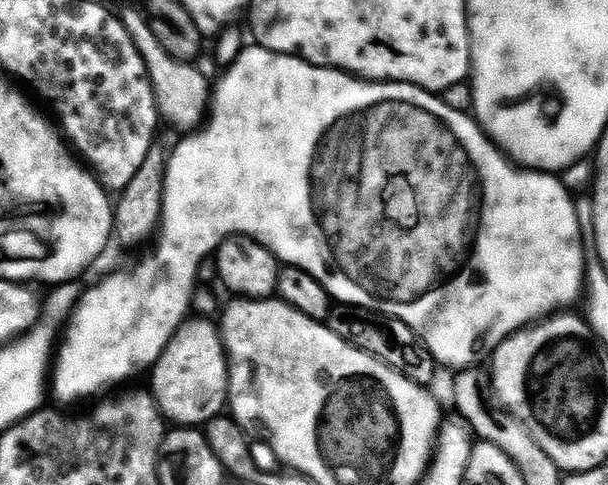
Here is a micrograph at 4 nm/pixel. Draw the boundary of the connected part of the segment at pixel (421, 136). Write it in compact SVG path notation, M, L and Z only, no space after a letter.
M251 44L251 45L248 45L248 46L247 46L247 47L246 47L246 48L244 48L244 49L242 49L242 50L241 50L241 52L240 52L240 54L239 54L239 58L238 58L238 59L236 59L236 61L235 61L235 62L234 62L234 63L232 63L232 65L231 65L231 66L229 66L229 67L226 67L226 70L225 70L225 73L224 73L224 74L227 74L227 75L225 75L225 76L224 76L224 78L223 78L223 79L221 79L221 80L220 80L220 82L219 82L219 83L218 83L218 82L217 82L217 81L216 81L216 82L215 82L215 83L214 83L214 86L213 86L213 97L212 97L212 100L211 100L211 104L210 104L210 107L209 107L209 119L210 119L210 118L211 118L211 123L209 123L209 124L208 124L208 126L207 126L207 127L205 127L205 128L204 128L204 130L199 130L199 131L197 131L197 132L196 132L196 134L191 134L191 135L189 135L189 136L188 136L188 138L187 138L187 139L185 139L185 140L184 140L184 142L183 142L183 143L181 143L181 144L180 144L180 146L179 146L179 147L177 147L177 148L176 148L176 150L175 150L175 154L174 154L174 150L173 150L173 153L172 153L172 154L171 154L171 155L170 155L170 157L168 157L168 160L167 160L167 175L166 175L166 176L165 176L165 177L163 177L163 217L162 217L162 219L161 219L161 225L160 225L160 227L159 227L159 229L158 229L158 231L157 231L157 241L156 241L156 242L155 242L155 243L154 243L154 246L155 246L155 245L156 245L156 246L155 246L155 254L151 254L151 255L149 255L149 256L148 256L148 258L147 258L147 260L143 260L143 261L141 261L141 262L139 262L139 263L137 263L137 264L136 264L136 266L135 266L135 267L133 267L133 268L132 268L132 270L119 270L119 271L117 271L117 272L116 272L116 274L111 274L111 275L109 275L109 276L108 276L108 278L103 278L103 279L101 279L101 280L100 280L100 282L99 282L99 283L97 283L97 284L96 284L96 286L95 286L95 287L93 287L93 288L92 288L92 290L86 290L86 289L84 289L84 290L83 290L83 291L82 291L82 294L81 294L81 297L80 297L80 299L79 299L79 301L78 301L78 302L76 302L76 303L75 303L75 308L74 308L74 310L73 310L73 311L72 311L72 312L71 312L71 314L70 314L70 316L69 316L69 321L68 321L68 322L67 322L67 323L66 323L66 326L65 326L65 335L64 335L64 338L63 338L63 341L64 341L64 340L65 340L65 342L64 342L64 344L63 344L63 341L62 341L62 344L61 344L61 347L60 347L60 348L59 348L59 349L58 349L58 352L57 352L57 359L56 359L56 360L55 360L55 361L54 361L54 364L53 364L53 394L54 394L54 390L55 390L55 394L56 394L56 396L57 396L57 397L59 397L59 398L60 398L60 400L61 400L61 401L63 401L63 402L75 402L75 401L77 401L77 400L78 400L78 398L91 398L91 397L93 397L93 396L94 396L94 394L97 394L97 393L99 393L99 392L100 392L100 391L101 391L101 390L102 390L102 389L103 389L103 388L104 388L104 387L105 387L105 386L106 386L106 385L107 385L107 384L108 384L108 383L109 383L109 382L123 382L123 381L125 381L125 380L126 380L126 378L131 378L131 377L133 377L133 376L134 376L134 374L139 374L139 373L141 373L141 372L142 372L142 370L143 370L143 369L144 369L144 370L143 370L143 373L144 373L144 371L146 371L146 370L147 370L147 369L148 369L148 368L150 368L150 367L152 367L152 366L154 366L154 364L155 364L155 362L156 362L156 360L157 360L157 359L159 359L159 358L160 358L160 356L162 356L162 355L163 355L163 349L164 349L164 348L165 348L165 347L166 347L166 346L167 346L167 345L168 345L168 344L169 344L169 340L173 340L173 336L174 336L174 335L175 335L175 334L176 334L176 332L178 332L178 331L179 331L179 329L181 329L181 327L183 327L183 323L184 323L184 322L186 322L186 321L187 321L187 319L188 319L188 317L189 317L189 315L190 315L190 314L191 314L191 313L192 313L192 308L191 308L191 297L192 297L192 295L193 295L193 294L194 294L194 292L195 292L195 289L196 289L196 287L197 287L197 283L198 283L198 268L199 268L199 264L201 264L201 260L203 260L203 259L204 259L204 258L206 258L206 257L209 257L209 256L211 256L211 255L214 255L214 253L215 253L215 251L216 251L216 250L218 250L218 249L219 249L219 246L220 246L220 244L222 244L222 243L223 243L223 242L224 242L224 241L225 241L225 239L226 239L226 238L234 238L234 237L235 237L235 235L236 235L236 234L245 234L245 235L247 235L247 237L248 237L248 238L252 238L252 239L253 239L253 240L257 240L257 241L258 241L258 242L260 242L260 243L261 243L261 245L263 245L263 246L266 246L266 247L267 247L267 249L268 249L268 250L270 250L270 251L271 251L271 253L272 253L272 254L274 254L274 255L275 255L275 257L276 257L276 258L278 258L278 259L279 259L279 261L280 261L280 263L283 263L283 264L286 264L286 265L289 265L289 266L299 266L299 267L301 267L301 269L303 269L303 270L304 270L304 271L305 271L305 272L309 272L309 273L310 273L310 274L312 274L312 275L313 275L313 276L314 276L314 277L315 277L315 279L316 279L316 280L318 280L318 282L319 282L319 283L321 283L321 284L322 284L322 285L323 285L323 286L324 286L324 287L325 287L325 288L326 288L326 289L327 289L327 292L328 292L328 294L330 294L330 295L331 295L331 297L332 297L332 299L334 299L334 301L335 301L335 302L336 302L336 303L339 303L339 304L346 304L346 305L347 305L347 306L348 306L348 307L351 307L351 308L358 308L358 309L359 309L359 310L360 310L360 311L363 311L363 312L374 312L374 313L375 313L375 314L376 314L376 315L379 315L379 316L386 316L386 317L388 317L388 318L396 318L396 319L397 319L397 320L401 320L401 321L402 321L402 322L403 322L403 323L405 323L405 324L406 324L406 325L407 325L407 326L408 326L408 327L409 327L409 328L413 328L413 332L414 332L414 333L415 333L415 335L417 335L417 337L419 337L419 339L421 339L421 341L422 341L422 342L423 342L423 343L425 343L425 345L427 345L427 347L428 347L428 348L429 348L429 352L430 352L430 353L431 353L431 354L432 354L432 355L433 355L433 356L434 356L434 358L435 358L435 360L436 360L436 363L438 363L438 365L439 365L439 366L440 366L440 367L443 367L443 366L452 366L452 368L453 368L453 369L452 369L452 371L455 371L455 372L458 372L458 371L461 371L461 370L465 370L465 369L468 369L468 368L475 368L475 367L478 367L478 366L479 366L479 365L480 365L480 363L482 363L482 362L479 362L479 361L481 361L481 360L482 360L482 358L483 358L483 357L485 357L485 356L486 356L486 354L487 354L487 357L488 357L488 355L490 355L490 354L491 354L491 353L492 353L492 352L493 352L493 351L495 351L495 349L496 349L496 348L498 348L498 346L499 346L499 345L501 345L501 344L502 344L502 343L503 343L503 342L504 342L504 341L505 341L505 340L506 340L506 338L511 338L511 337L513 337L513 336L514 336L514 335L515 335L515 333L516 333L516 332L517 332L517 331L518 331L518 330L525 330L525 329L528 329L528 327L530 327L530 326L531 326L531 325L532 325L532 324L535 324L535 323L538 323L538 322L539 322L539 321L540 321L540 320L546 320L546 319L548 319L548 318L550 318L550 317L552 317L552 316L555 316L555 315L558 315L558 314L559 314L559 313L560 313L560 312L563 312L563 311L566 311L566 310L567 310L567 309L568 309L568 308L571 308L571 307L574 307L574 306L571 306L571 305L573 305L573 304L574 304L574 302L575 302L575 301L577 301L577 300L578 300L578 298L579 298L579 301L580 301L580 299L582 299L582 298L583 298L583 297L584 297L584 294L585 294L585 281L584 281L584 274L585 274L585 272L586 272L586 270L587 270L587 261L588 261L588 259L589 259L589 258L588 258L588 255L587 255L587 254L585 254L585 255L583 255L583 241L585 241L585 235L584 235L584 234L583 234L583 232L582 232L582 226L581 226L581 224L580 224L580 223L579 223L579 216L578 216L578 208L577 208L577 206L576 206L576 199L575 199L575 198L574 198L574 197L573 197L573 194L572 194L572 191L570 191L570 190L568 190L568 189L567 189L567 187L566 187L566 186L564 186L564 185L563 185L563 183L562 183L562 181L560 181L560 179L559 179L559 178L558 178L558 177L556 177L556 175L555 175L555 174L554 174L554 173L551 173L551 172L536 172L536 171L534 171L534 170L524 170L524 169L522 169L522 168L516 168L516 167L515 167L515 166L514 166L514 165L512 165L512 163L511 163L511 162L510 162L510 161L508 161L508 159L507 159L507 158L506 158L506 157L505 157L505 155L504 155L504 153L503 153L503 151L502 151L502 150L500 150L500 149L499 149L499 147L498 147L498 146L496 146L496 145L495 145L495 143L494 143L494 142L492 142L492 141L491 141L491 139L490 139L490 138L488 138L488 137L487 137L487 135L486 135L486 134L484 134L484 132L483 132L483 130L482 130L482 129L481 129L481 128L480 128L480 127L479 127L479 124L478 124L478 122L476 122L476 121L475 121L475 119L474 119L474 117L472 117L472 115L471 115L471 114L470 114L470 113L463 113L463 112L461 112L461 111L454 111L454 110L453 110L453 108L451 108L451 107L450 107L450 106L448 106L448 104L445 104L445 103L444 103L444 102L443 102L443 100L442 100L442 97L440 97L440 95L437 95L437 94L432 94L432 93L431 93L431 91L430 91L430 90L423 90L423 89L421 89L421 88L420 88L420 86L411 86L411 85L409 85L409 83L408 83L408 82L369 82L369 81L366 81L366 80L364 80L364 79L361 79L361 78L357 78L357 77L354 77L354 76L352 76L352 75L350 75L350 74L344 74L344 73L343 73L343 71L342 71L342 70L328 70L328 69L327 69L327 67L326 67L326 66L310 66L310 65L309 65L309 64L308 64L308 63L307 63L307 62L302 62L302 60L300 60L300 58L292 58L292 57L291 57L291 55L290 55L290 54L274 54L274 52L273 52L273 51L272 51L272 50L265 50L265 49L263 49L263 47L262 47L262 46L260 46L260 45L258 45L258 44Z

